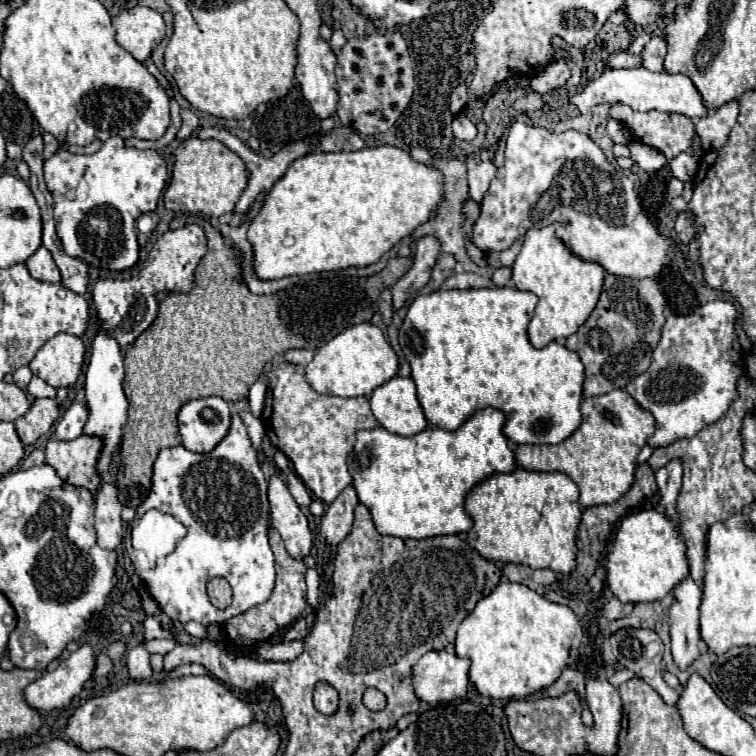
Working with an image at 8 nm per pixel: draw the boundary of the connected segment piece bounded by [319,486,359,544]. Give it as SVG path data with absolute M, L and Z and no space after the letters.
M347 486L335 502L329 506L329 510L321 518L321 536L327 544L339 544L353 526L353 510L357 504L357 494L353 486Z

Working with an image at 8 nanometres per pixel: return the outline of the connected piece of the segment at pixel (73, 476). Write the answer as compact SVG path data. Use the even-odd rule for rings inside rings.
M79 436L71 442L51 438L45 446L45 462L55 468L57 476L77 488L87 488L95 496L101 478L95 472L95 464L101 452L101 440L95 436Z

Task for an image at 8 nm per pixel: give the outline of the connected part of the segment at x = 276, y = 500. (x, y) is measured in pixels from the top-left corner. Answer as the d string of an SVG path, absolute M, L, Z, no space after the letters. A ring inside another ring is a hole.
M279 474L269 478L269 506L271 524L281 534L287 552L293 558L307 556L311 548L311 530L307 526L307 518Z

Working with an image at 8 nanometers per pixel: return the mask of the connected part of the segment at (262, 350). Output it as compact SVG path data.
M182 214L175 217L169 224L170 230L176 230L189 223L196 223L205 230L205 236L207 236L207 254L205 258L201 258L197 270L195 270L195 282L193 282L193 290L181 294L181 292L169 292L161 302L159 302L159 314L155 318L155 322L135 340L135 346L131 344L127 350L125 350L125 382L123 382L123 390L125 390L125 396L129 400L129 420L127 420L127 426L123 428L123 440L121 440L121 468L119 468L119 476L117 476L117 490L118 499L123 506L137 508L149 494L151 490L151 472L153 472L153 462L159 454L161 448L171 448L171 446L179 446L181 444L181 438L179 438L179 432L177 430L177 412L179 408L189 402L189 400L195 400L195 398L207 398L207 396L221 396L225 402L239 402L239 400L245 400L247 398L247 392L249 392L249 386L257 382L257 378L263 374L265 366L279 354L285 354L287 350L291 348L309 348L309 350L317 350L321 344L329 342L333 336L335 336L335 328L337 328L337 334L343 332L345 328L353 326L353 322L349 322L349 318L353 318L355 314L355 308L357 308L357 302L365 296L365 278L361 276L355 276L355 274L347 274L347 272L317 272L317 274L311 274L309 280L305 284L309 286L299 286L299 288L291 288L291 290L279 290L275 294L258 295L251 294L249 288L243 284L241 280L241 270L239 270L239 254L227 246L223 242L223 236L219 234L219 230L215 230L209 222L205 222L203 218L192 214Z

